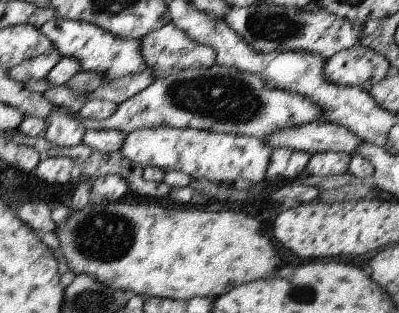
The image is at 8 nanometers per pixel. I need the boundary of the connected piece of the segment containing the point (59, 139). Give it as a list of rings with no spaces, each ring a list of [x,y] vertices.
[[[55,109],[44,119],[46,132],[44,140],[59,147],[75,147],[82,143],[85,132],[80,120],[69,111]]]

